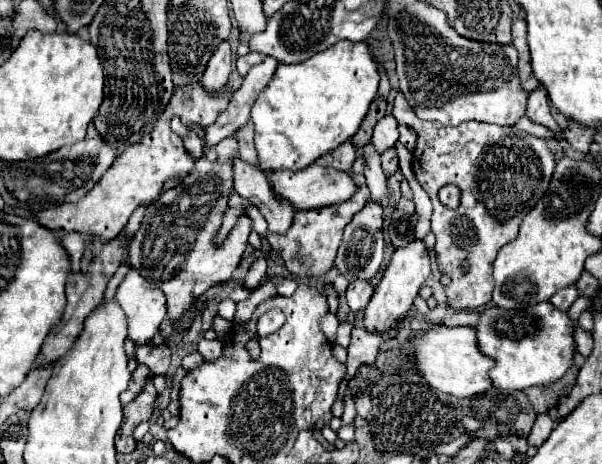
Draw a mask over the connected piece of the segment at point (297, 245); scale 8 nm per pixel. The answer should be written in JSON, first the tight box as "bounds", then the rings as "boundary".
{"bounds":[266,185,370,277],"boundary":[[[360,185],[358,191],[346,203],[340,203],[338,207],[322,207],[322,209],[310,209],[310,211],[296,211],[294,223],[290,225],[286,235],[278,235],[278,233],[270,233],[268,231],[266,237],[270,239],[272,249],[282,255],[284,265],[286,265],[286,269],[292,275],[298,275],[298,277],[322,277],[334,265],[336,251],[338,251],[340,243],[342,243],[344,227],[368,203],[368,199],[370,199],[368,187]]]}

